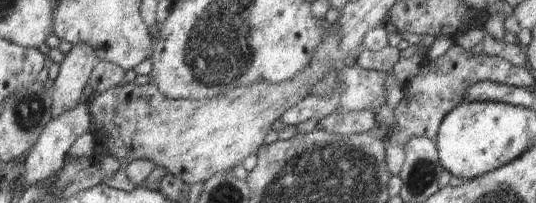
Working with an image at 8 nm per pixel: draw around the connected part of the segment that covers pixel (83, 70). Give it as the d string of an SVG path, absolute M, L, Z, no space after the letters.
M76 44L65 54L60 72L49 93L52 100L51 114L58 118L62 112L76 108L83 100L83 90L90 82L90 76L98 59L94 50L86 44Z

